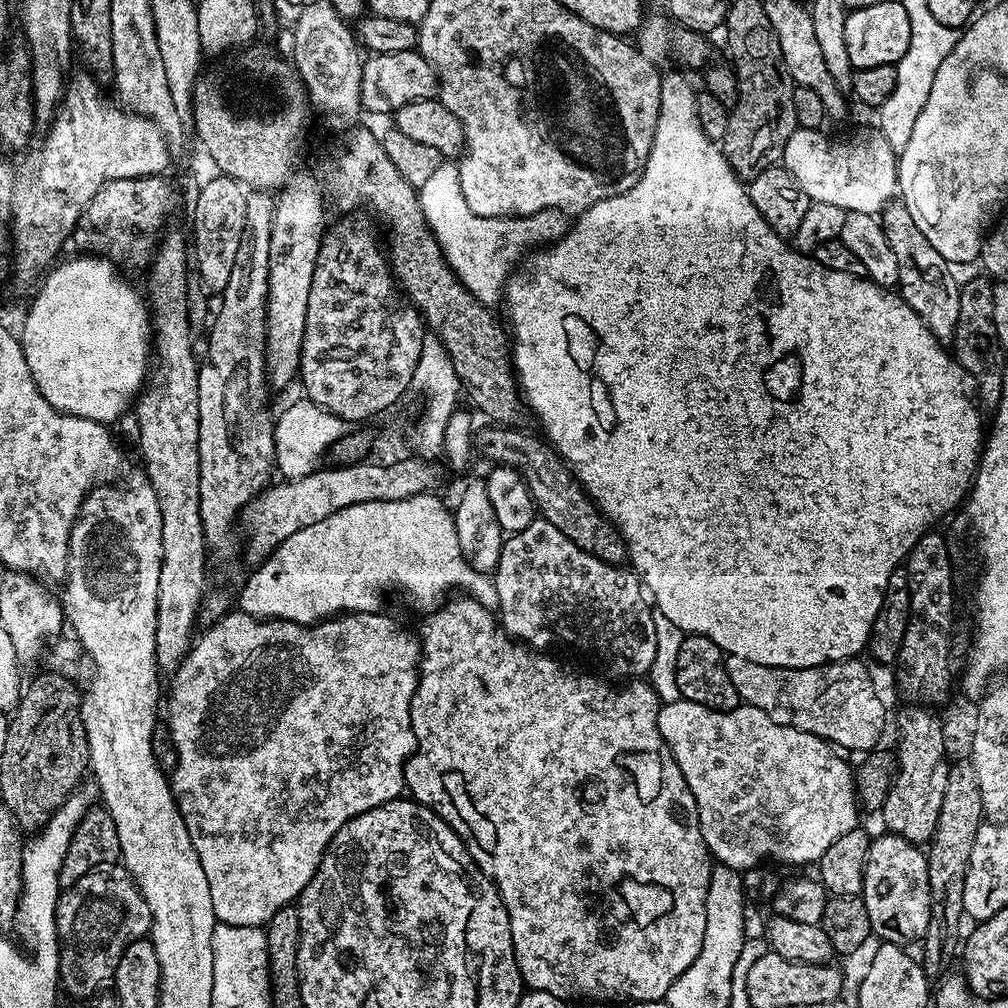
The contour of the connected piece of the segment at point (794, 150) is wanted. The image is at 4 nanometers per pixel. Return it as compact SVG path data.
M797 127L782 149L782 166L798 182L798 186L812 202L826 202L838 206L845 214L876 214L893 199L898 188L896 165L898 154L890 150L890 142L879 127L856 132L849 140L828 141L823 131Z

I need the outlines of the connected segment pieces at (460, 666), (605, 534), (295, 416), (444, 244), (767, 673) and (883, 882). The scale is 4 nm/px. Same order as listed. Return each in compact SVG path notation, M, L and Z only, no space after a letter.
M466 598L466 600L452 600L452 601L450 601L450 602L449 602L449 604L448 604L448 605L446 605L446 604L447 604L447 603L445 603L445 604L444 604L444 605L443 605L443 606L440 606L440 607L437 607L437 608L436 608L436 609L435 609L435 611L433 611L433 612L432 612L432 613L431 613L431 615L429 615L429 616L432 616L432 615L433 615L433 616L432 616L432 617L430 617L430 618L429 618L429 620L428 620L428 621L426 621L426 622L425 622L425 624L424 624L424 625L422 625L422 626L421 626L421 628L420 628L420 636L421 636L421 637L420 637L420 636L419 636L419 639L420 639L420 640L421 640L421 641L422 641L422 643L421 643L421 644L420 644L420 645L419 645L419 648L418 648L418 651L419 651L419 654L420 654L420 662L419 662L419 665L418 665L418 679L417 679L417 682L416 682L416 692L415 692L415 694L413 694L413 695L412 695L412 729L413 729L413 730L414 730L414 734L415 734L415 735L416 735L416 750L415 750L415 752L413 752L413 753L412 753L412 755L411 755L411 756L409 756L409 757L408 757L408 763L407 763L407 764L405 764L405 765L404 765L404 782L405 782L405 785L406 785L406 788L407 788L407 791L408 791L408 792L409 792L409 793L410 793L410 796L411 796L411 799L413 799L413 800L415 800L415 801L416 801L416 803L418 803L418 804L423 804L423 805L424 805L424 807L425 807L425 808L429 808L429 810L430 810L430 811L431 811L431 812L435 812L435 813L436 813L436 815L437 815L437 816L441 816L441 817L442 817L442 818L443 818L443 820L445 820L445 821L446 821L446 822L447 822L447 824L448 824L448 825L450 825L450 827L451 827L451 828L453 828L453 829L454 829L454 831L456 831L456 832L457 832L457 833L458 833L458 835L459 835L459 836L460 836L460 840L461 840L461 841L462 841L462 842L463 842L463 844L464 844L464 845L466 845L466 846L467 846L467 848L468 848L468 853L469 853L469 854L471 854L471 855L472 855L472 860L473 860L473 862L474 862L474 863L475 863L475 864L477 864L477 866L479 866L479 868L481 868L481 870L483 870L483 871L484 871L484 872L485 872L485 873L487 873L487 875L488 875L488 876L489 876L489 877L491 877L491 879L492 879L492 880L493 880L493 881L494 881L494 883L495 883L495 885L496 885L496 887L497 887L497 889L498 889L498 891L499 891L499 893L500 893L500 898L501 898L501 900L503 900L503 901L504 901L504 908L505 908L505 910L506 910L506 911L507 911L507 912L508 912L508 921L509 921L509 922L510 922L510 934L511 934L511 935L512 935L512 952L513 952L513 953L514 953L514 955L515 955L515 956L516 956L516 969L517 969L517 970L519 970L519 972L520 972L520 979L521 979L521 981L523 981L523 983L524 983L524 984L525 984L525 985L527 985L527 987L528 987L528 988L529 988L529 989L532 989L532 990L535 990L535 991L537 991L537 992L549 992L549 993L550 993L550 995L551 995L551 996L559 996L559 997L560 997L560 999L561 999L561 1000L567 1000L567 1001L572 1001L572 1002L575 1002L575 1000L576 1000L576 999L578 999L578 998L579 998L579 996L585 996L585 998L586 998L586 999L588 999L588 1000L633 1000L633 1002L639 1002L639 1001L641 1001L641 1000L664 1000L664 999L665 999L665 997L667 997L667 995L668 995L668 991L669 991L669 990L670 990L670 986L671 986L671 985L672 985L672 984L673 984L673 982L675 982L675 981L676 981L676 979L678 979L678 977L680 977L680 975L682 975L682 974L683 974L683 973L684 973L684 972L685 972L685 970L687 970L687 968L688 968L688 967L690 967L690 966L691 966L691 965L692 965L692 962L693 962L693 960L694 960L694 958L696 958L696 957L697 957L697 956L698 956L698 954L699 954L699 953L700 953L700 946L701 946L701 944L702 944L702 938L703 938L703 937L704 937L704 930L705 930L705 928L706 928L706 916L705 916L705 914L706 914L706 906L705 906L705 905L704 905L704 903L705 903L705 902L706 902L706 894L707 894L707 893L708 893L708 874L709 874L709 871L710 871L710 853L709 853L709 851L708 851L708 848L707 848L707 847L706 847L706 846L705 846L705 844L704 844L704 839L703 839L703 838L702 838L702 834L701 834L701 833L700 833L700 823L699 823L699 822L698 822L698 818L697 818L697 817L696 817L696 803L695 803L695 802L694 802L694 798L693 798L693 797L692 797L692 795L690 795L690 793L688 793L688 791L687 791L687 790L688 790L688 787L687 787L687 786L686 786L686 782L685 782L685 781L684 781L684 780L681 780L681 779L680 779L680 771L679 771L679 770L678 770L678 766L677 766L677 765L676 765L676 763L675 763L675 762L674 762L674 758L673 758L673 757L672 757L672 752L671 752L671 751L669 751L669 749L668 749L668 746L667 746L667 744L665 744L665 742L664 742L664 740L663 740L663 739L661 739L661 737L660 737L660 733L659 733L659 732L657 732L657 731L656 731L656 714L657 714L657 711L658 711L658 699L657 699L657 696L656 696L656 691L654 691L654 690L653 690L653 689L652 689L652 686L651 686L651 684L650 684L650 683L648 683L648 682L645 682L645 681L644 681L644 680L643 680L643 679L640 679L640 678L636 678L636 679L633 679L633 680L632 680L632 681L631 681L631 682L628 682L628 683L625 683L625 684L628 684L628 685L626 685L626 686L625 686L625 688L616 688L616 689L612 689L612 688L607 688L607 686L606 686L606 685L604 685L604 684L599 684L599 682L598 682L598 681L596 681L596 680L595 680L595 678L594 678L594 677L592 677L592 676L567 676L567 674L566 674L566 673L564 673L564 672L563 672L563 670L562 670L562 669L560 669L560 664L559 664L559 662L558 662L558 661L556 661L556 660L551 660L551 658L550 658L550 657L548 657L548 656L551 656L551 655L548 655L548 654L545 654L545 653L544 653L544 652L543 652L543 651L540 651L540 650L533 650L533 649L531 649L531 648L529 648L529 647L527 647L527 646L525 646L525 645L523 645L523 644L521 644L521 643L519 643L519 642L513 642L513 641L512 641L512 640L511 640L511 639L509 639L509 637L507 637L507 636L505 636L505 635L504 635L504 633L503 633L503 631L501 631L501 629L500 629L500 628L499 628L499 627L498 627L498 624L497 624L497 621L496 621L496 620L495 620L495 619L494 619L494 616L493 616L493 613L492 613L492 616L491 616L491 614L490 614L490 613L488 613L488 612L487 612L487 610L489 610L489 609L488 609L488 608L487 608L487 607L485 607L485 605L484 605L484 604L483 604L483 603L480 603L480 602L479 602L479 601L477 601L477 600L475 600L475 599L473 599L473 598Z
M486 424L476 432L474 442L477 450L490 460L489 463L515 469L523 479L537 513L563 532L579 549L591 552L607 564L619 565L626 556L626 545L619 532L599 511L594 510L592 501L574 483L571 471L539 435L536 437L514 429L512 426Z
M304 398L294 402L277 415L274 423L273 442L275 444L275 469L282 472L285 479L308 476L315 471L318 456L324 455L332 445L349 433L347 421L332 415L311 400Z
M450 167L436 168L424 180L424 185L419 185L418 199L420 201L420 210L424 215L424 222L428 229L436 236L440 244L440 251L443 252L445 260L449 267L456 273L457 279L472 292L472 295L485 306L492 306L496 300L496 291L503 289L506 284L506 275L504 276L504 264L500 261L500 251L504 248L504 243L508 240L507 219L499 216L479 216L474 214L466 206L466 202L460 193L460 186L456 179L455 171Z
M724 656L724 669L743 703L762 710L782 726L813 732L837 749L875 749L884 728L884 704L866 669L856 658L820 664L816 668L762 666L741 656Z
M889 832L882 834L871 839L864 858L862 899L866 914L870 914L872 936L884 942L899 941L899 936L915 941L923 936L930 920L932 900L927 884L927 858L911 840Z

